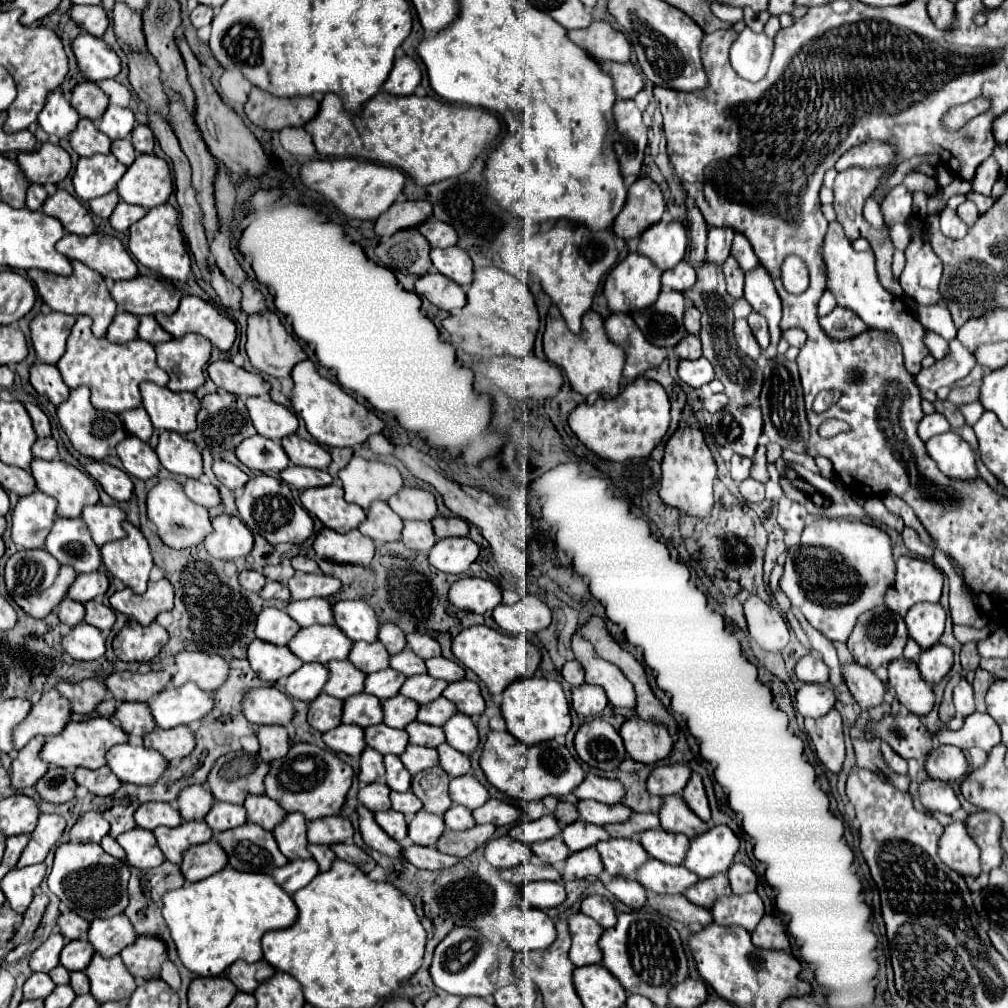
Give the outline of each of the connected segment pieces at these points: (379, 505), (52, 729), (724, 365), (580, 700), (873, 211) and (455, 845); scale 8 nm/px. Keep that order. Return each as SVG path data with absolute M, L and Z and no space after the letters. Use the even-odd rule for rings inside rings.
M376 501L370 505L366 511L366 519L360 523L360 533L366 537L388 543L400 539L400 529L402 529L402 519L392 513L392 509L386 505L386 501Z
M56 689L48 691L42 695L38 703L32 705L28 717L14 729L12 739L14 739L14 749L20 751L32 737L44 735L52 737L58 735L70 717L68 701L56 693Z
M712 263L704 265L704 269L698 269L696 285L692 289L688 289L688 293L684 293L684 295L694 303L692 305L688 301L688 305L686 305L686 315L684 315L686 331L692 333L692 335L700 333L704 357L712 363L712 367L716 371L716 377L722 381L721 383L718 380L712 380L700 388L703 393L704 409L709 412L720 411L724 408L724 405L728 404L728 397L734 399L736 405L754 403L760 395L760 389L762 389L762 369L758 367L756 361L752 363L750 357L744 357L744 353L740 353L740 349L734 341L734 333L732 333L734 299L728 297L728 293L726 293L722 269L718 265L712 265ZM700 313L702 313L702 331L700 331Z
M586 683L572 689L572 707L580 717L594 719L606 709L606 705L608 705L606 693L600 687Z
M870 197L864 205L864 219L874 227L874 229L882 229L884 227L884 219L880 217L880 205Z
M474 825L468 831L444 831L444 837L436 843L436 849L454 857L468 857L468 853L482 847L494 833L494 825Z

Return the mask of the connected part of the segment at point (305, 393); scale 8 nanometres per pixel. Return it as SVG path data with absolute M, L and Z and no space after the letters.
M306 359L300 361L294 371L294 389L292 389L292 407L296 415L300 415L306 423L308 433L320 443L328 447L354 447L362 445L370 435L382 433L386 427L380 417L376 417L366 405L360 405L352 395L348 395L340 385L324 379L318 371L316 365Z

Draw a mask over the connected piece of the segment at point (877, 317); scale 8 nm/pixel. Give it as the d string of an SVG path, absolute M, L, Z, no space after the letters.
M830 223L828 233L824 237L824 247L822 247L822 257L826 263L826 289L836 297L836 303L844 309L854 311L870 329L880 329L892 333L902 349L904 349L904 363L906 369L917 375L922 368L922 359L930 353L924 335L926 329L918 323L918 319L910 313L910 309L904 305L904 301L892 293L888 293L876 275L876 263L874 263L874 251L854 251L850 241L846 239L842 225L840 223Z

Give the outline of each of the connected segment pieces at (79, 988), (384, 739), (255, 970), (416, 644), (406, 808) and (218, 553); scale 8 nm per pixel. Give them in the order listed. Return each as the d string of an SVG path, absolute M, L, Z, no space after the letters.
M76 971L76 973L70 973L70 987L74 989L76 995L84 995L90 991L90 983L88 983L88 977L82 973L82 971Z
M384 723L364 729L364 735L366 735L366 745L378 749L382 755L388 753L402 755L408 745L408 733L404 729L392 729Z
M260 959L256 963L236 961L230 965L228 979L238 987L238 991L254 993L256 985L260 985L260 981L272 977L272 973L274 973L274 969L264 959Z
M408 633L406 645L408 645L408 649L412 649L422 659L430 659L430 657L440 655L440 645L432 637L422 635L422 633Z
M392 791L390 799L392 799L392 809L404 813L406 817L412 817L414 813L418 813L422 809L422 801L412 791L406 791L406 793Z
M218 515L212 519L214 531L206 535L204 547L216 559L236 559L250 553L254 537L250 529L230 515Z

